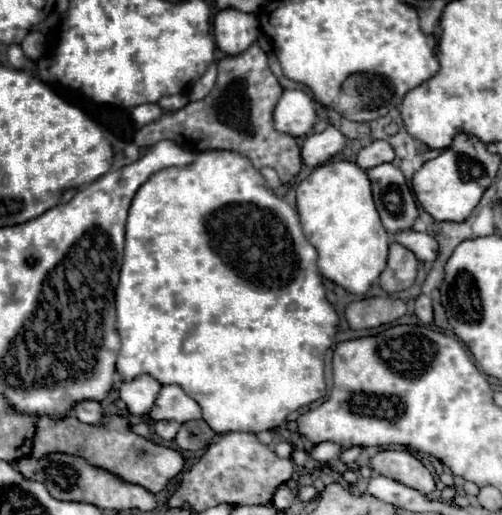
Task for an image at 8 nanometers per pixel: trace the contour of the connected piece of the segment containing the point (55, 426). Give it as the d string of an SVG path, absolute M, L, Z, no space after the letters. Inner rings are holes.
M118 415L108 417L106 427L86 425L86 423L78 421L76 417L66 417L66 419L58 419L58 421L52 417L40 417L38 427L36 427L32 457L40 459L50 453L82 455L92 465L98 465L100 469L106 469L108 473L122 477L122 481L142 485L144 489L150 489L150 493L162 491L166 487L166 483L184 469L184 459L178 451L156 445L154 441L144 439L140 435L134 435L128 427L128 421L118 419Z

